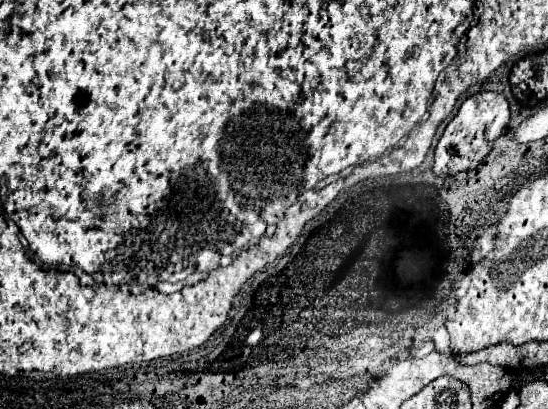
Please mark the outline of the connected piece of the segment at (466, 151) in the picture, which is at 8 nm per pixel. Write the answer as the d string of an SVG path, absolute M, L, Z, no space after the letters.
M483 91L479 95L465 99L465 103L459 107L459 113L449 121L443 137L437 143L433 173L435 175L455 175L455 173L479 167L485 155L489 155L495 139L507 131L509 119L511 119L509 103L499 93Z

